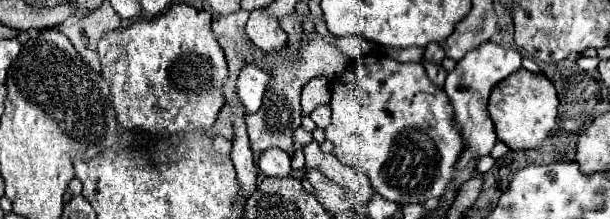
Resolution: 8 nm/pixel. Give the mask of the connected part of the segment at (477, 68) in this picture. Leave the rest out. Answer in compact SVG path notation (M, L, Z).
M488 40L488 42L480 44L476 50L470 50L460 62L456 62L454 70L446 76L444 90L448 92L448 96L452 100L452 106L456 110L456 122L462 128L462 136L466 140L466 150L458 162L458 168L464 168L474 158L482 158L484 154L490 154L490 150L494 148L498 138L496 138L494 124L486 110L488 96L490 96L490 90L502 78L506 78L512 72L522 68L520 62L522 62L522 54L516 48L504 48L504 46Z

